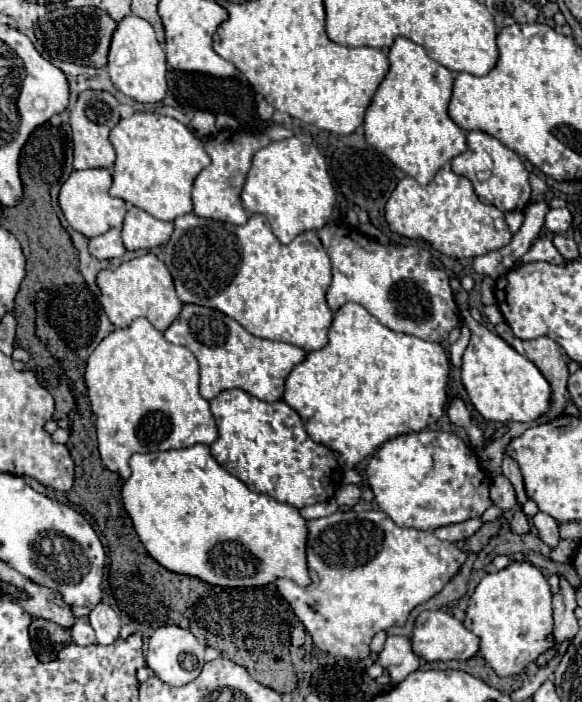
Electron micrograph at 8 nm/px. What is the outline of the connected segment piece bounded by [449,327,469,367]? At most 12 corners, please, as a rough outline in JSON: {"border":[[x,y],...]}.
{"border":[[461,329],[461,337],[451,345],[449,359],[453,367],[461,365],[469,329]]}

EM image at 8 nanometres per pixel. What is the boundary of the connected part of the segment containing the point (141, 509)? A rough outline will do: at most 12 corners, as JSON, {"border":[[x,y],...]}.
{"border":[[209,445],[135,453],[147,553],[219,587],[305,587],[299,511]]}

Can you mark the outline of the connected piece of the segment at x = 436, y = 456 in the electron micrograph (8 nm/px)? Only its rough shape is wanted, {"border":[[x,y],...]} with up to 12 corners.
{"border":[[453,433],[397,435],[365,477],[399,527],[481,517],[489,477]]}

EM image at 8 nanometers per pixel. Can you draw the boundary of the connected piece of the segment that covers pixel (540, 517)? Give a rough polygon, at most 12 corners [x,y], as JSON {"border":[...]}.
{"border":[[541,511],[533,517],[539,539],[551,549],[559,543],[559,525]]}

